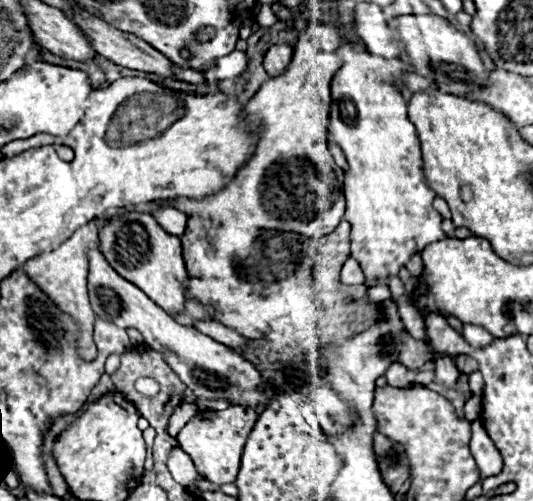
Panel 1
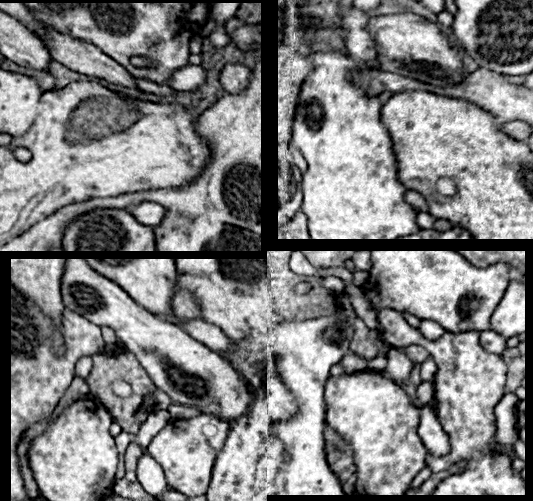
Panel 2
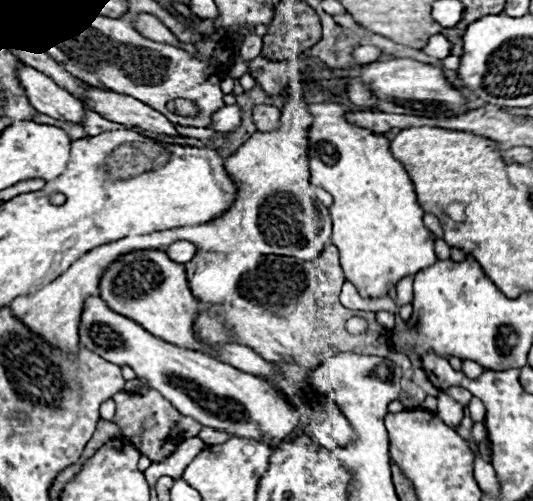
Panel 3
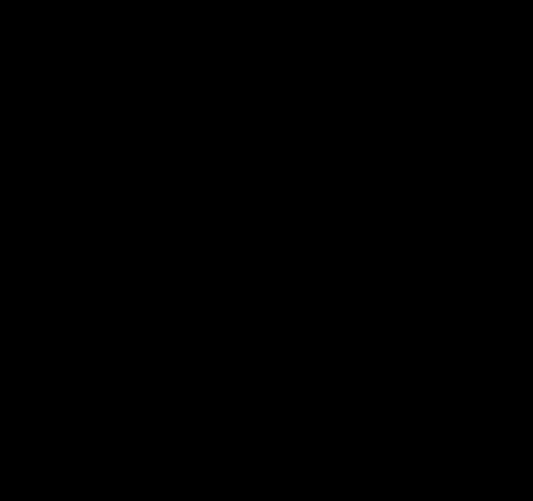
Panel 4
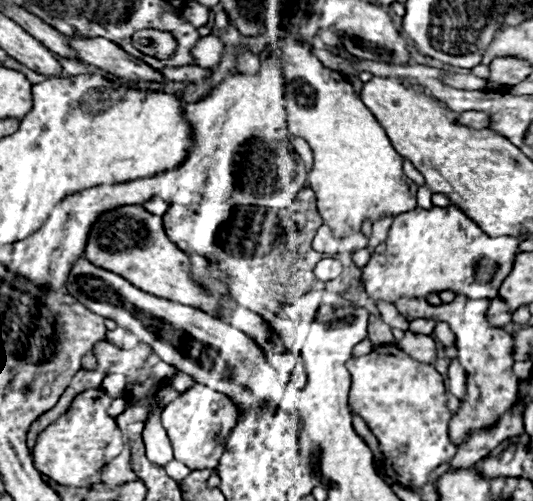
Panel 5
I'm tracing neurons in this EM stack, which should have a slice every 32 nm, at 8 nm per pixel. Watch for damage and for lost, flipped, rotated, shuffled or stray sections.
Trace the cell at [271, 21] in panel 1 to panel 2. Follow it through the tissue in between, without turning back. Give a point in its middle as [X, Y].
[219, 39]

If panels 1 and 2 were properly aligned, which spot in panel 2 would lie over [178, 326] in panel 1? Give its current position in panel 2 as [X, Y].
[158, 323]

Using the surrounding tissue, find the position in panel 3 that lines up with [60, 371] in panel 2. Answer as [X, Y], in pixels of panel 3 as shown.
[83, 414]

